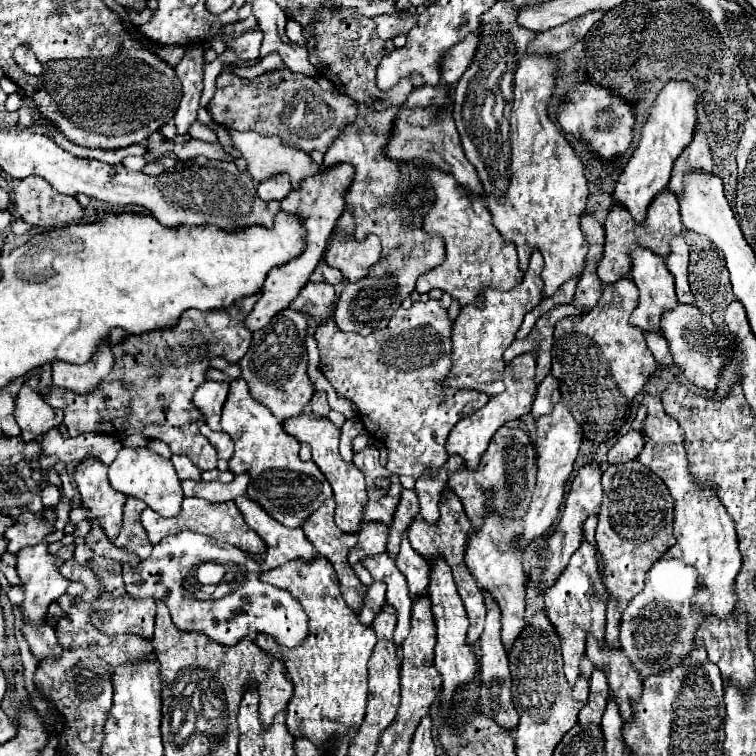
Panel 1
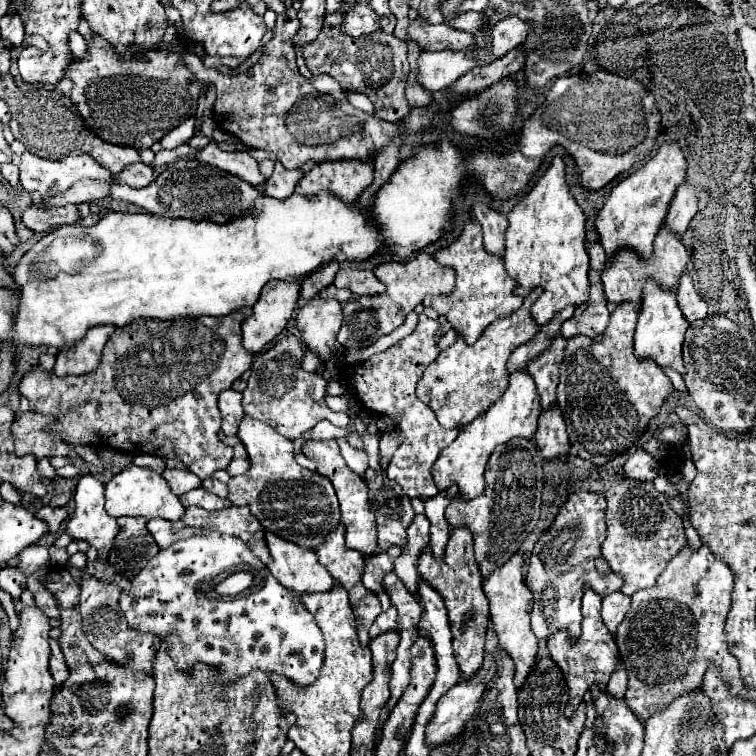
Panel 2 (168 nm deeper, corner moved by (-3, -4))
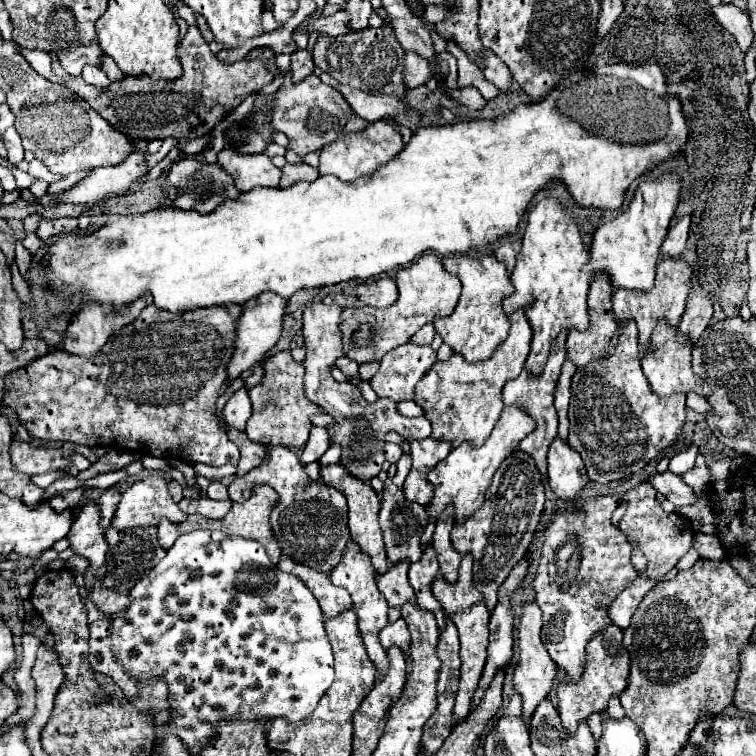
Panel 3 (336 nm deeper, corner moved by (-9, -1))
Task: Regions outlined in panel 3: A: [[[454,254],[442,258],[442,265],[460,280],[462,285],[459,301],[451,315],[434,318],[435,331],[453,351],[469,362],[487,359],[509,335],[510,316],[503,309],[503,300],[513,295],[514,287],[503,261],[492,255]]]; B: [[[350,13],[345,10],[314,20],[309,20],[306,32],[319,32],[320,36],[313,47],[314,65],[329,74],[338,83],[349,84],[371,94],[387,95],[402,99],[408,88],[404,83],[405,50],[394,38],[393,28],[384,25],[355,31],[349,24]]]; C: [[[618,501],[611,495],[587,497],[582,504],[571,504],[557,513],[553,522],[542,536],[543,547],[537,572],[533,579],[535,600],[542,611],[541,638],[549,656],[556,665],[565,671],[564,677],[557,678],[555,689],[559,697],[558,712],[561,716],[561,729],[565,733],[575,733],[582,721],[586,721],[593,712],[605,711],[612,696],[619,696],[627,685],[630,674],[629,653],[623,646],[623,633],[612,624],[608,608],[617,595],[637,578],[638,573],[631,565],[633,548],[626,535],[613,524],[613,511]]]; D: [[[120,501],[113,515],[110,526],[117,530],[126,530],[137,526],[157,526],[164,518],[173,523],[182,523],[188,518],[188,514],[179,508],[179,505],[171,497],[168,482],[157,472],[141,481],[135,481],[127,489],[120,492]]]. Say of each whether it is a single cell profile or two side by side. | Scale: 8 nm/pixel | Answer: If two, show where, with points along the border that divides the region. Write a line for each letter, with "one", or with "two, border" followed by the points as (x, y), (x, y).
A: one
B: two, border (354, 30), (336, 36), (320, 34)
C: two, border (611, 624), (602, 627), (588, 641), (584, 665), (578, 677), (567, 676)
D: one

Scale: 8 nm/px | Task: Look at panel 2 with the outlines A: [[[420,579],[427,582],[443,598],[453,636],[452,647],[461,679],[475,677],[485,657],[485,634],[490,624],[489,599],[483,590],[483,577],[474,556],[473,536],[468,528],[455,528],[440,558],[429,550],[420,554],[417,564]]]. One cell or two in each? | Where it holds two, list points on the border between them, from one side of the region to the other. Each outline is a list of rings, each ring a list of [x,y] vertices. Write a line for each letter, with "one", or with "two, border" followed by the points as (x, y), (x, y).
A: one

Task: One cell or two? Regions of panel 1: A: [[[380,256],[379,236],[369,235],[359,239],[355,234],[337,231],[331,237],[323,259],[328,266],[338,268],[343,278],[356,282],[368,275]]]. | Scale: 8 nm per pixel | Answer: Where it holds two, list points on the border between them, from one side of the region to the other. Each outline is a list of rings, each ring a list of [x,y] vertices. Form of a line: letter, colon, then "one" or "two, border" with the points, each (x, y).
A: one

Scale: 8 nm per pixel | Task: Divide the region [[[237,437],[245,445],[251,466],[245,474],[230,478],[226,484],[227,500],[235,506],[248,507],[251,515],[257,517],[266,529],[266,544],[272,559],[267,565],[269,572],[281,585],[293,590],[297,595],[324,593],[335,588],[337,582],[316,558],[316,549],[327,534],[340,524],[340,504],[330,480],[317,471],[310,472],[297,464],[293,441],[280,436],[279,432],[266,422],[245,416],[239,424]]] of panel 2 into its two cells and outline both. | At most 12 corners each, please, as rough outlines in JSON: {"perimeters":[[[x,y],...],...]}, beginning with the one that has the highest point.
{"perimeters":[[[245,416],[251,466],[227,500],[266,533],[316,551],[340,524],[330,480]],[[272,533],[269,572],[297,595],[337,585],[316,551]]]}

